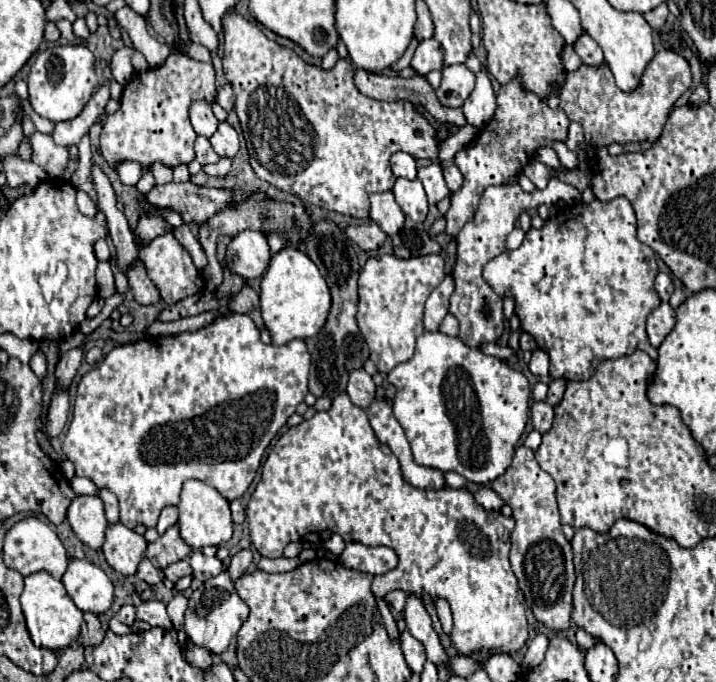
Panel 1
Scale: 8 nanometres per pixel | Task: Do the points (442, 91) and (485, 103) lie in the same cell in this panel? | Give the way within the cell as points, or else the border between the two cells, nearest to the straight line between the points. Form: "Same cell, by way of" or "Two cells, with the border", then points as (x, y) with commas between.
Two cells, with the border (461, 108), (476, 86), (476, 76), (465, 64)

